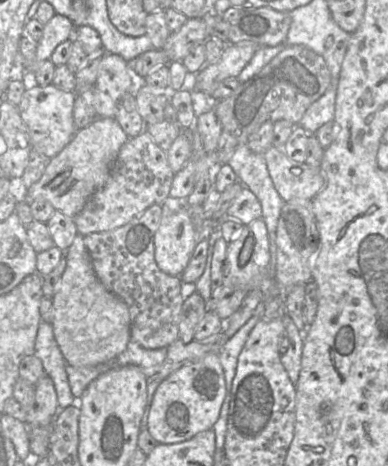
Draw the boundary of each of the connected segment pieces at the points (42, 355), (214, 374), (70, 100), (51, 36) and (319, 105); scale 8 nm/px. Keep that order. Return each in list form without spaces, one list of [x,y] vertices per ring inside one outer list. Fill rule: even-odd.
[[[44,320],[40,322],[38,327],[34,355],[42,361],[45,374],[54,383],[59,410],[70,405],[80,409],[81,401],[80,398],[75,398],[71,392],[66,372],[66,363],[55,340],[53,328],[50,323]]]
[[[218,351],[185,365],[165,378],[156,388],[150,404],[147,431],[162,444],[175,444],[212,429],[227,395],[226,380]]]
[[[52,84],[28,88],[22,95],[18,109],[28,129],[32,148],[47,159],[59,154],[77,131],[73,117],[75,97],[74,92],[63,91]]]
[[[55,14],[44,25],[42,37],[37,43],[36,61],[50,60],[54,49],[60,43],[73,38],[75,29],[76,27],[68,17]]]
[[[331,78],[330,86],[326,92],[310,105],[296,126],[301,126],[309,134],[313,134],[322,125],[334,119],[338,83],[339,81],[333,82],[333,78]]]

